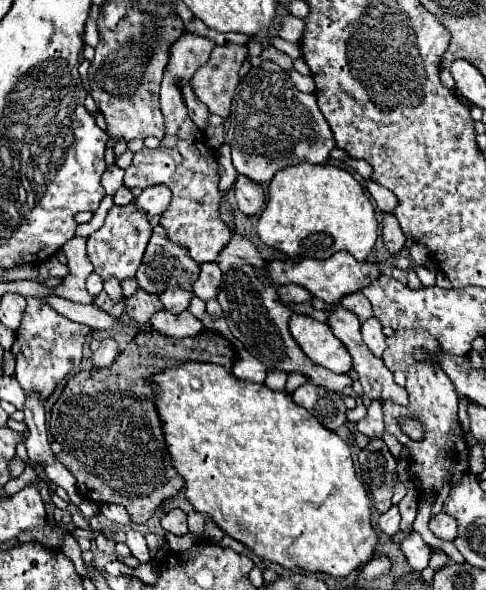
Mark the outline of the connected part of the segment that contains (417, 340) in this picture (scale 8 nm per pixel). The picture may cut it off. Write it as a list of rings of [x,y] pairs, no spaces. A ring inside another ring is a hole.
[[[395,331],[391,337],[387,337],[387,349],[383,353],[383,363],[389,367],[389,371],[403,371],[407,377],[405,391],[409,395],[409,405],[401,407],[395,401],[383,401],[383,417],[385,417],[385,429],[397,437],[397,441],[407,449],[409,453],[409,477],[415,483],[415,489],[419,491],[421,499],[427,499],[429,503],[435,503],[439,497],[439,491],[443,485],[453,485],[461,481],[463,473],[469,471],[469,447],[465,443],[461,425],[457,421],[457,407],[459,407],[459,395],[453,389],[453,383],[437,365],[421,365],[413,361],[413,349],[429,349],[429,353],[437,353],[439,345],[429,337],[425,331]],[[399,415],[415,415],[425,423],[425,437],[423,441],[411,441],[397,425]]]

